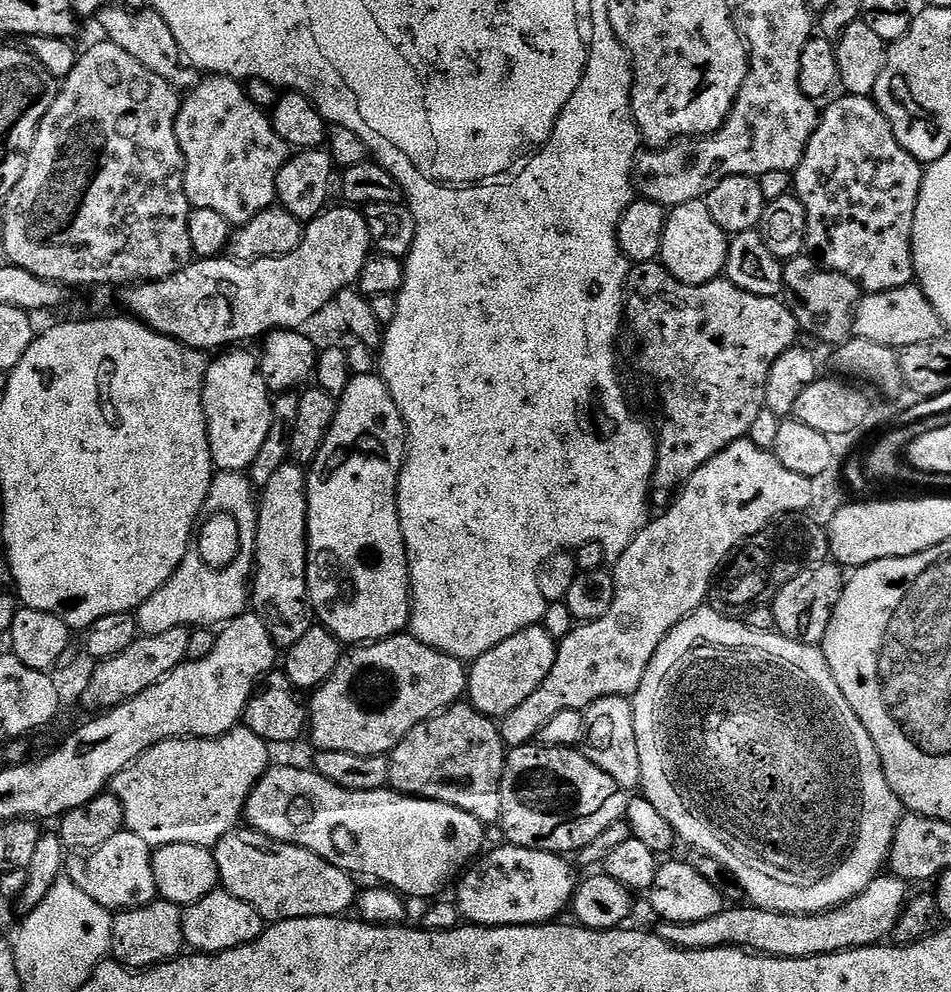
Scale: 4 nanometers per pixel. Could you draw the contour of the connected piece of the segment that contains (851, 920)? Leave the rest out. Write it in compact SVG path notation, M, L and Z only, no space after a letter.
M881 874L854 898L850 898L837 908L829 908L826 912L775 912L751 906L726 906L714 918L702 918L702 922L693 924L661 923L658 935L675 948L742 948L753 954L777 956L783 960L797 960L811 956L828 956L831 952L848 952L851 948L871 948L873 944L887 941L894 930L894 922L898 920L904 903L907 902L909 885L897 876Z

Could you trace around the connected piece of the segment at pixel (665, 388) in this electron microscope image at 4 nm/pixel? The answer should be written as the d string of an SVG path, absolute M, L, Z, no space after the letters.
M653 262L651 264L635 265L628 273L628 285L624 287L624 318L626 321L626 332L636 339L636 344L640 347L640 352L632 356L632 364L648 380L656 383L656 388L660 391L660 412L664 415L664 421L658 424L658 435L656 438L656 465L652 475L652 490L650 493L650 504L653 509L663 510L672 505L674 497L679 493L682 485L692 477L698 469L706 466L714 454L722 454L726 446L734 442L745 439L754 426L754 418L764 409L766 402L766 378L770 378L770 366L786 354L786 350L797 347L796 336L801 335L800 324L794 318L791 308L783 299L775 296L759 296L750 294L738 286L734 286L727 278L717 278L705 284L683 284L678 278L674 278L664 268L663 264Z

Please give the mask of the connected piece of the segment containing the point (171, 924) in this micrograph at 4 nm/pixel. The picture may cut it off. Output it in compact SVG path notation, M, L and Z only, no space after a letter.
M157 898L141 908L128 908L113 915L111 955L115 963L122 964L125 968L155 968L158 964L167 964L168 961L177 959L185 948L181 905Z

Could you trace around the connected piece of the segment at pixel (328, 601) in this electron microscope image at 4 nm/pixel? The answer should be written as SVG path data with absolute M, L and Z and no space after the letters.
M379 374L353 376L350 386L340 397L336 405L334 422L322 442L322 450L312 459L307 469L308 478L308 599L312 602L315 619L339 638L341 645L359 646L384 640L388 636L399 636L409 627L412 614L412 590L408 579L408 551L402 538L402 526L398 518L396 505L396 487L400 481L400 468L404 464L406 451L406 429L404 419Z

